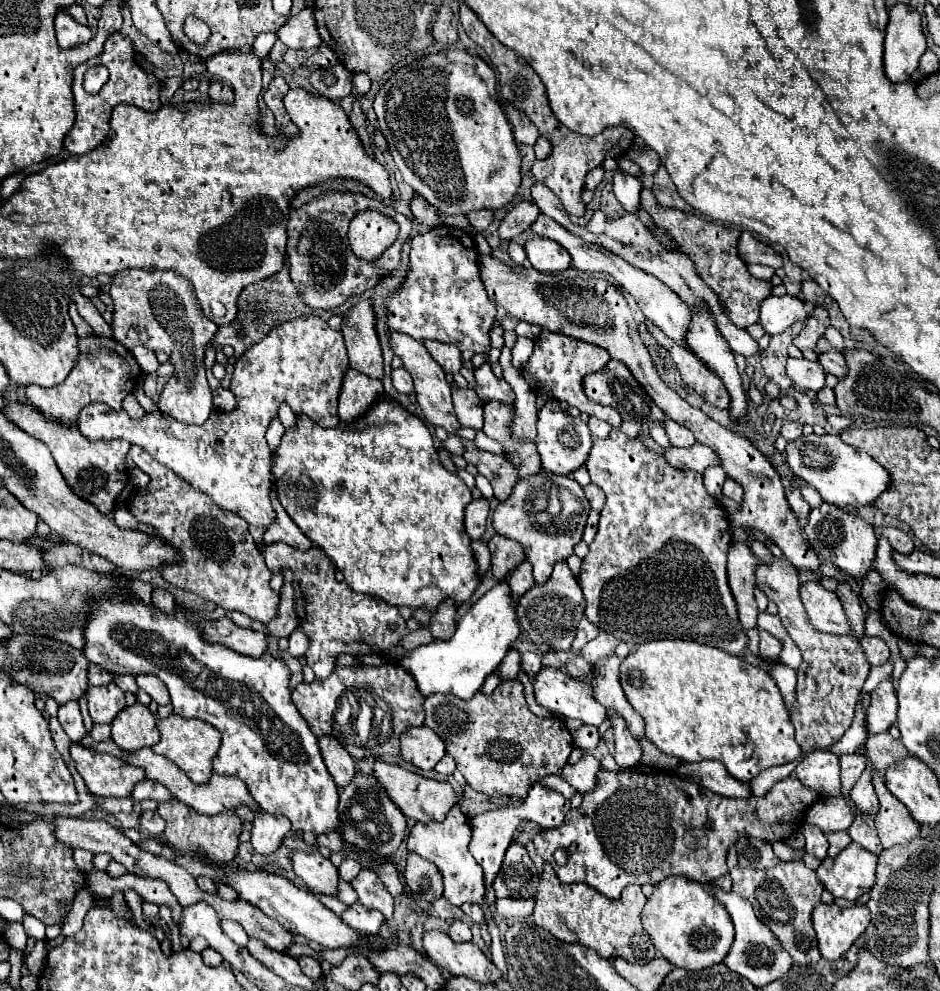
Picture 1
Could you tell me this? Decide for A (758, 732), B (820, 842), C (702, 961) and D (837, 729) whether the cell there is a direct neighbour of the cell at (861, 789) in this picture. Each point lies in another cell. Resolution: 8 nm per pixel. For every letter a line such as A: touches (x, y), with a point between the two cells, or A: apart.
A: apart
B: apart
C: apart
D: apart

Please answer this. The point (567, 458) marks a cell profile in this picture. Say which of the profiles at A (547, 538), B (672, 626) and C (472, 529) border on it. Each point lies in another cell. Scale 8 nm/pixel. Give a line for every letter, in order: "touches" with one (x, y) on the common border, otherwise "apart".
A: touches (556, 473)
B: touches (589, 451)
C: apart

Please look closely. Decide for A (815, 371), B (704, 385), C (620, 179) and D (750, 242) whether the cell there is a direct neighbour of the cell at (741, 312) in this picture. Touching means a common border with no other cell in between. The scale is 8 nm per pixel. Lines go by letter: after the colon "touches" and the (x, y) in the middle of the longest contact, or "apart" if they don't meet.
A: apart
B: apart
C: touches (639, 196)
D: touches (737, 249)

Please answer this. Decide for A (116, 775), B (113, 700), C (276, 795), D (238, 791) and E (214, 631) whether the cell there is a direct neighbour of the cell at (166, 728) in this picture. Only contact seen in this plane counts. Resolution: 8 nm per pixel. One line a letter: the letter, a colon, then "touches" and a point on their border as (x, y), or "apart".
A: apart
B: apart
C: touches (212, 727)
D: touches (180, 768)
E: apart

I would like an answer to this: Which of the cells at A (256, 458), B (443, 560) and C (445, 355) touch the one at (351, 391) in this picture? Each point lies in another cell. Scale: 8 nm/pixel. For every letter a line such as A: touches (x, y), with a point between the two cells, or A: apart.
A: touches (338, 396)
B: touches (364, 414)
C: apart

